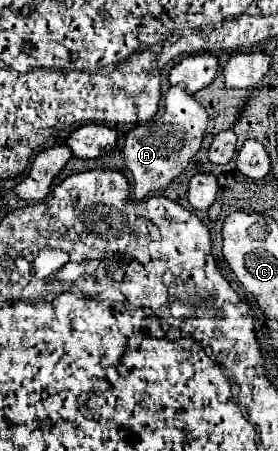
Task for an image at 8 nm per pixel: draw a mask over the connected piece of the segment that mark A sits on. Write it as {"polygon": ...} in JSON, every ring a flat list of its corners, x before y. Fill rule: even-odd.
{"polygon":[[174,85,166,91,164,107,158,115,160,115,158,121,148,121,146,125,138,125,136,129,132,129,122,149,124,163,134,175,136,201,146,199,156,191,168,187,170,181,186,169,188,161,196,155,196,151,202,145,204,129,208,123,208,115,202,109,202,105,194,101,194,97,188,95,180,85],[168,143,170,143,170,149,168,149]]}

